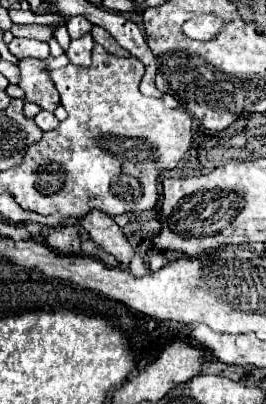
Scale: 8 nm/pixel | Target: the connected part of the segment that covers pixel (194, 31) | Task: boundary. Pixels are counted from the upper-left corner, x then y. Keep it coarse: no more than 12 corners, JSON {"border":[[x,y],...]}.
{"border":[[195,16],[185,22],[189,38],[205,42],[217,36],[221,20]]}

